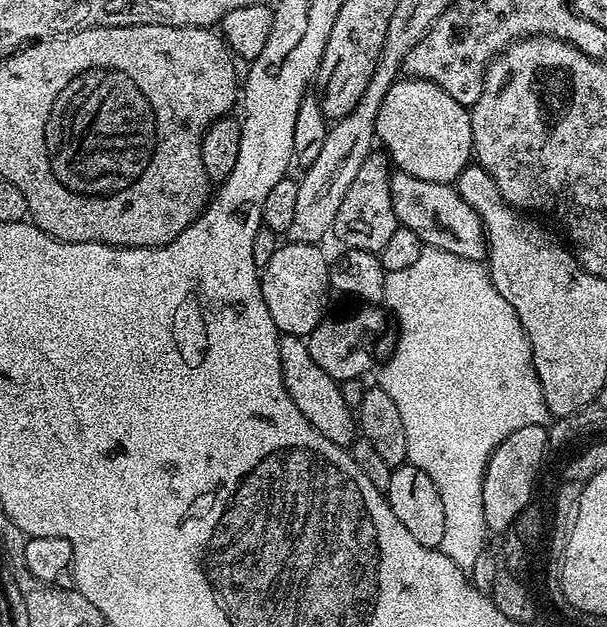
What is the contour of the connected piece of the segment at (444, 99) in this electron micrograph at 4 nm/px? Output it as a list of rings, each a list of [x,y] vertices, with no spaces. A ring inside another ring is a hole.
[[[400,78],[390,86],[390,90],[386,90],[386,98],[382,98],[382,106],[376,115],[376,138],[381,145],[384,143],[383,151],[399,171],[439,184],[452,184],[459,180],[462,170],[468,167],[474,156],[471,111],[454,102],[442,86],[429,80]]]

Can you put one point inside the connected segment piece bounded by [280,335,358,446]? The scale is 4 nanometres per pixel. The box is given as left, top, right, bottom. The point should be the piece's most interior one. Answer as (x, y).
(318, 396)

